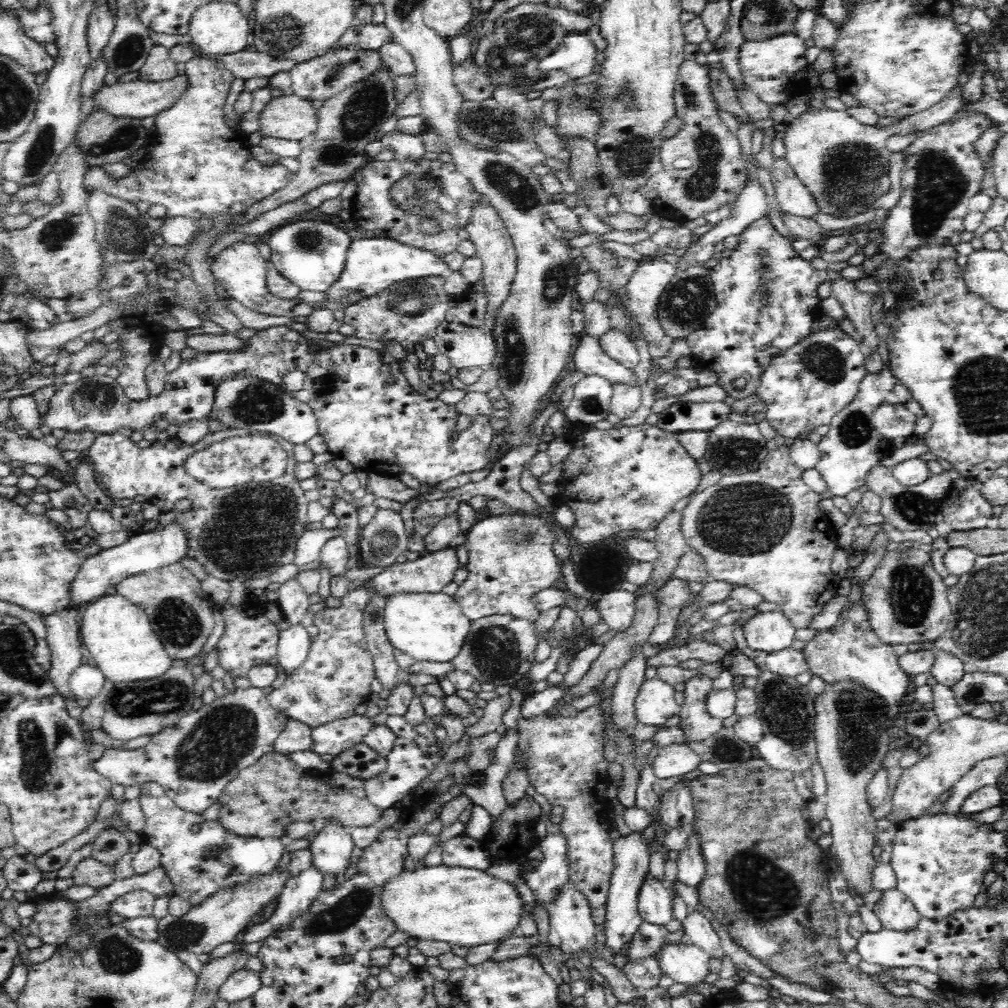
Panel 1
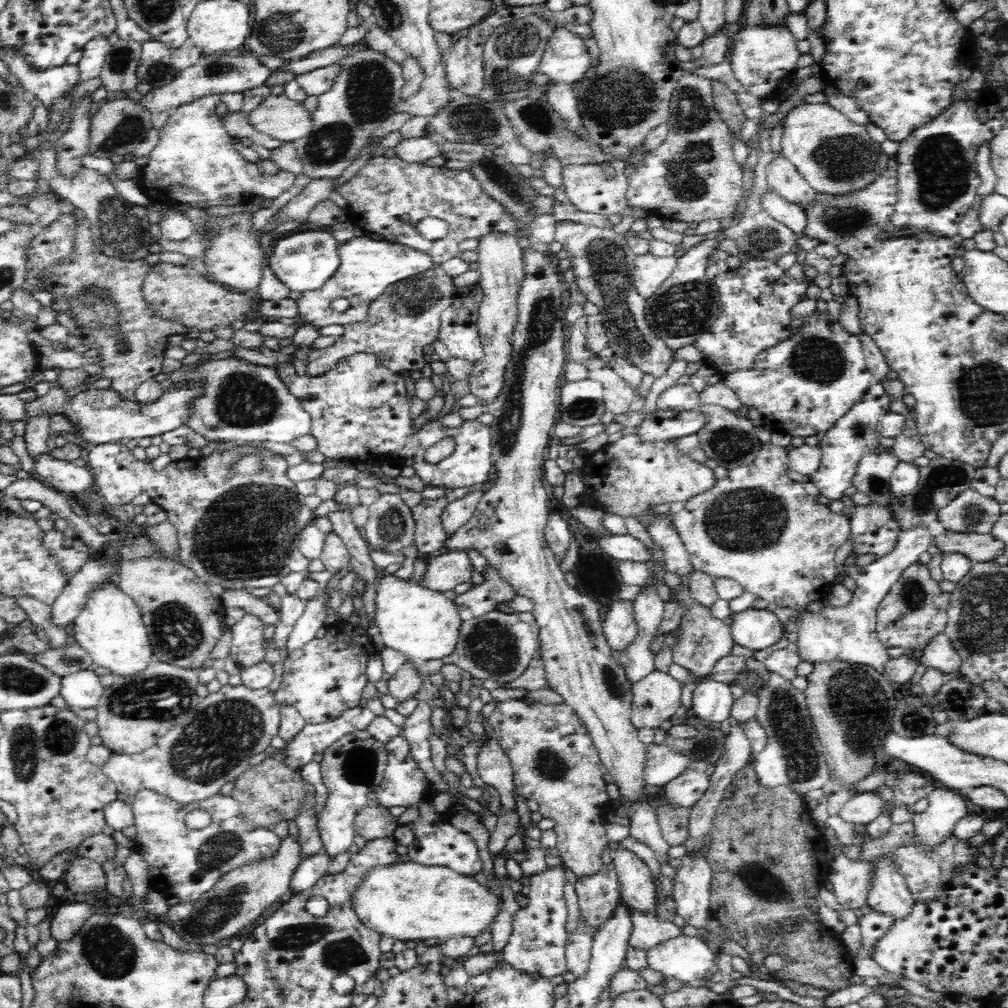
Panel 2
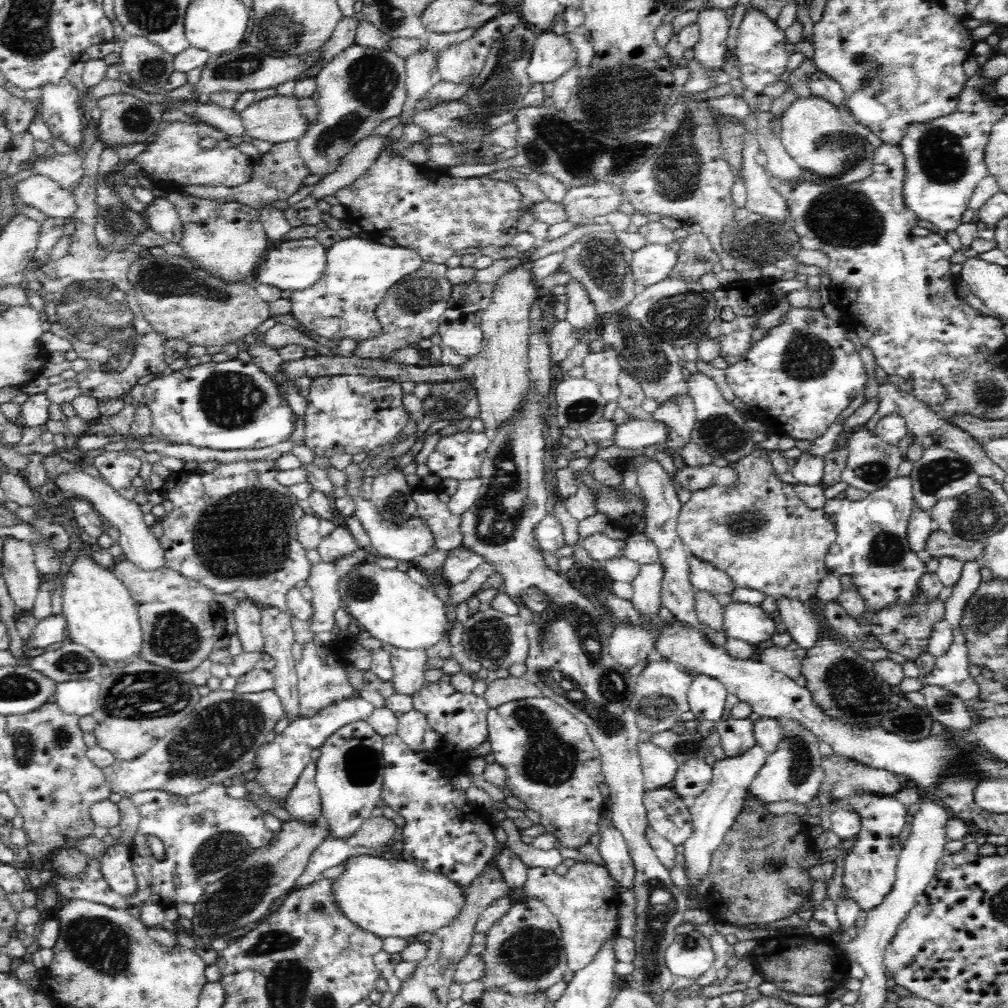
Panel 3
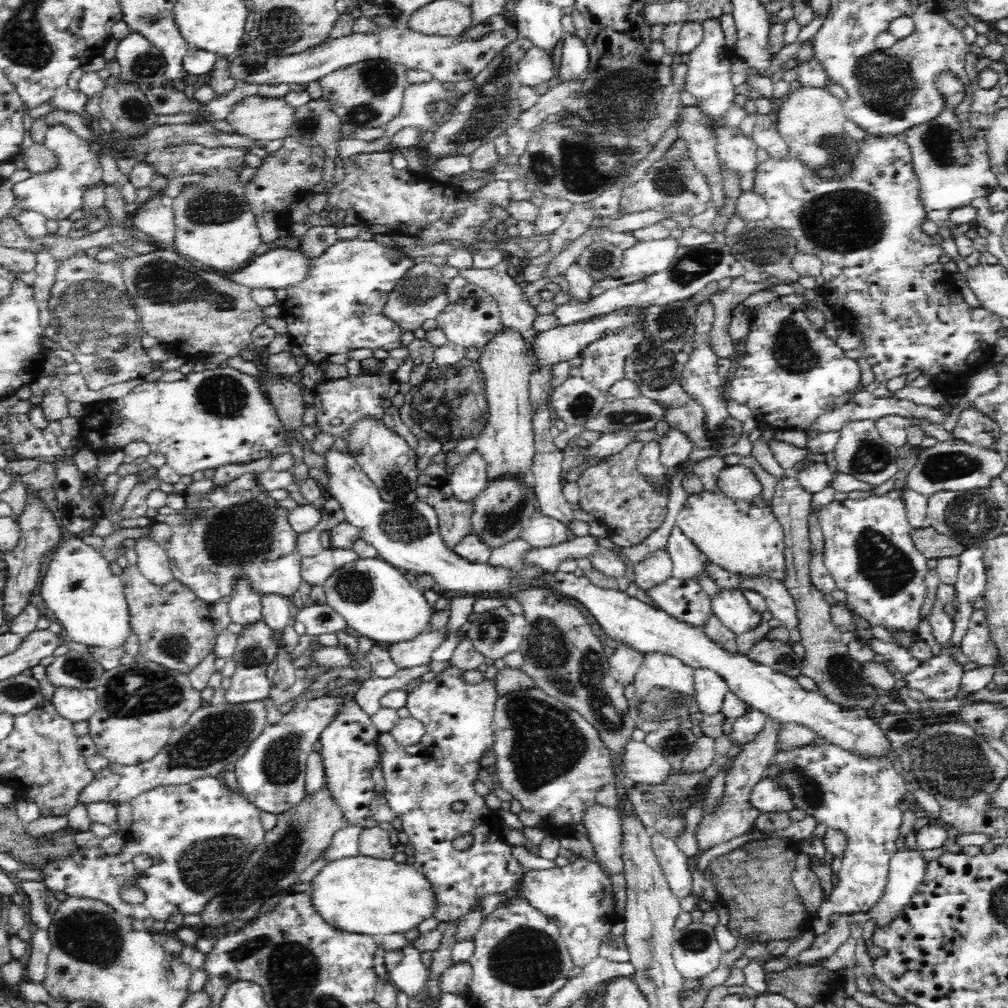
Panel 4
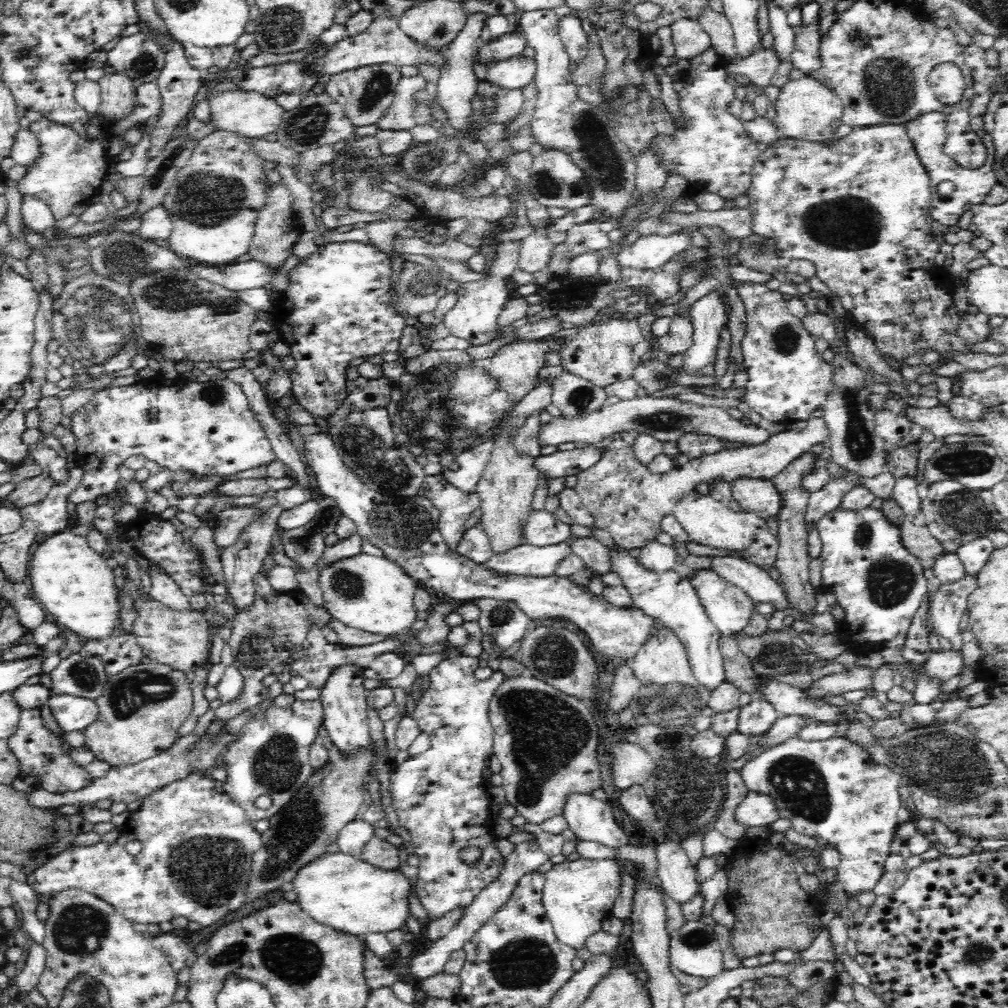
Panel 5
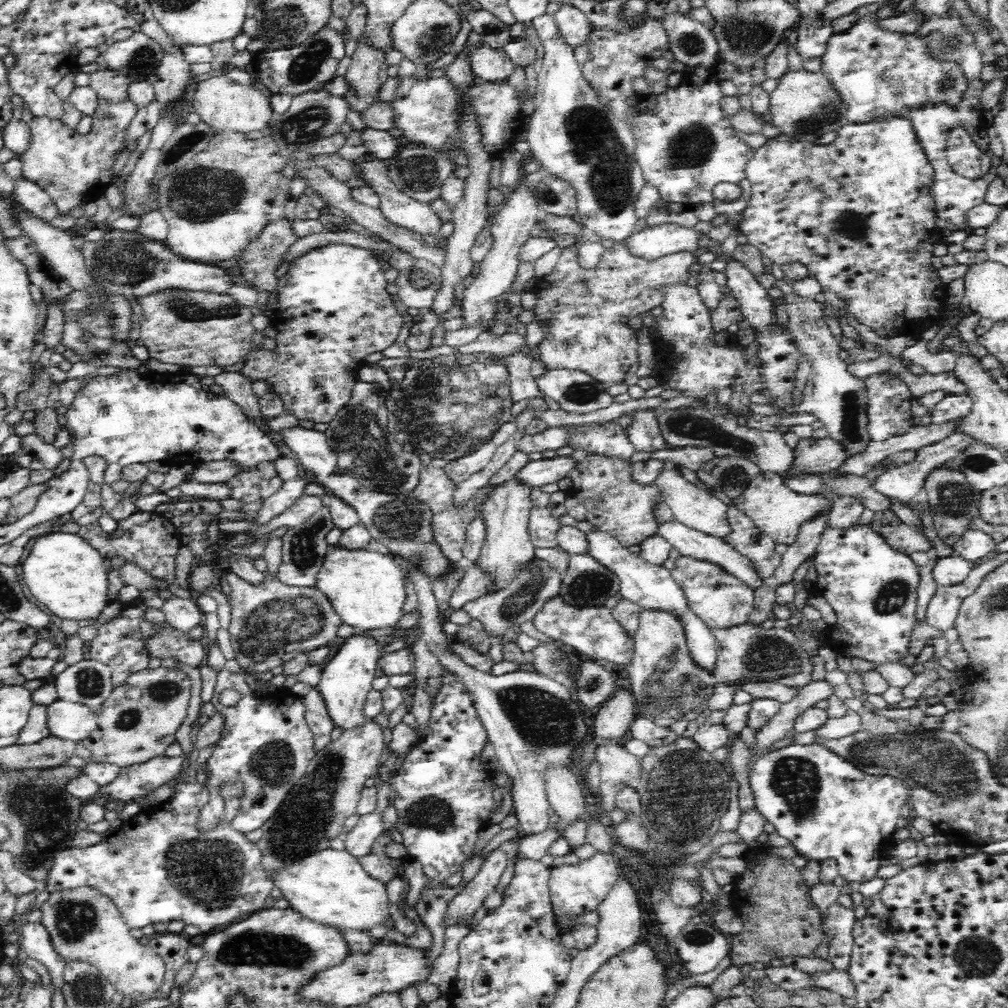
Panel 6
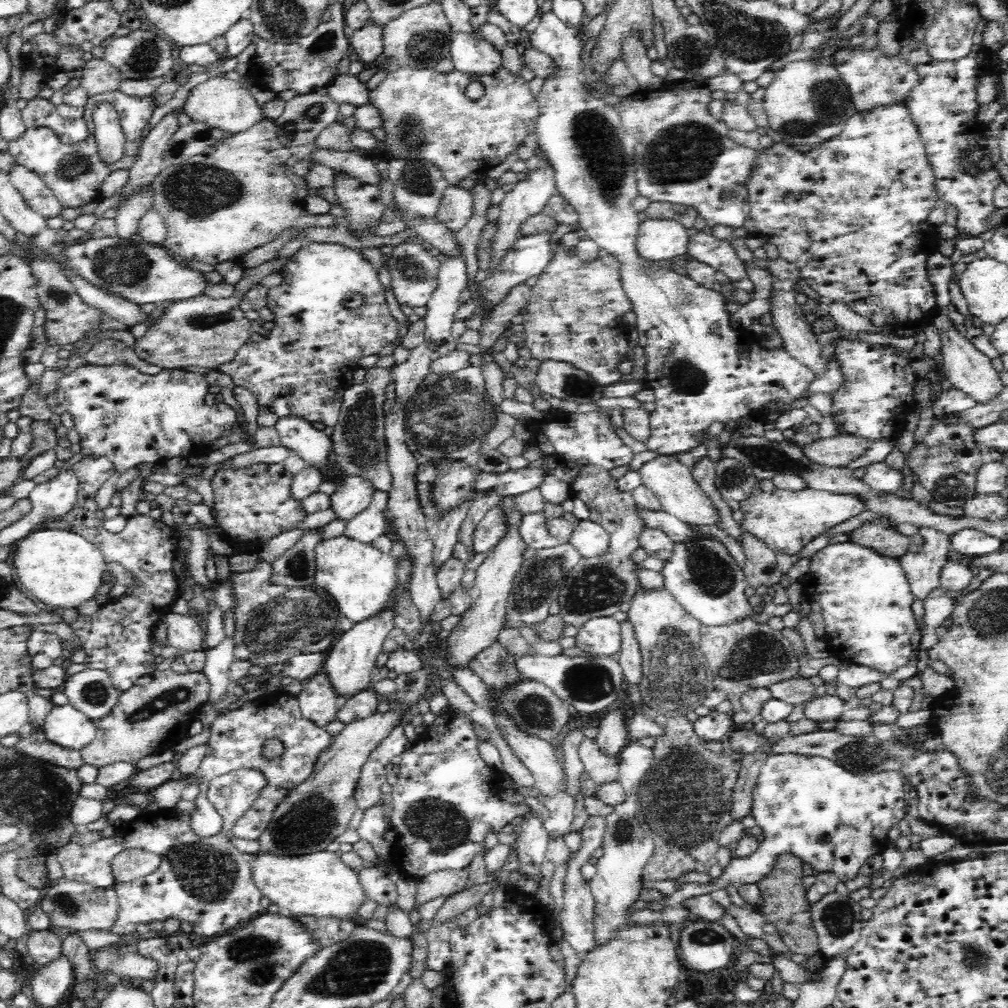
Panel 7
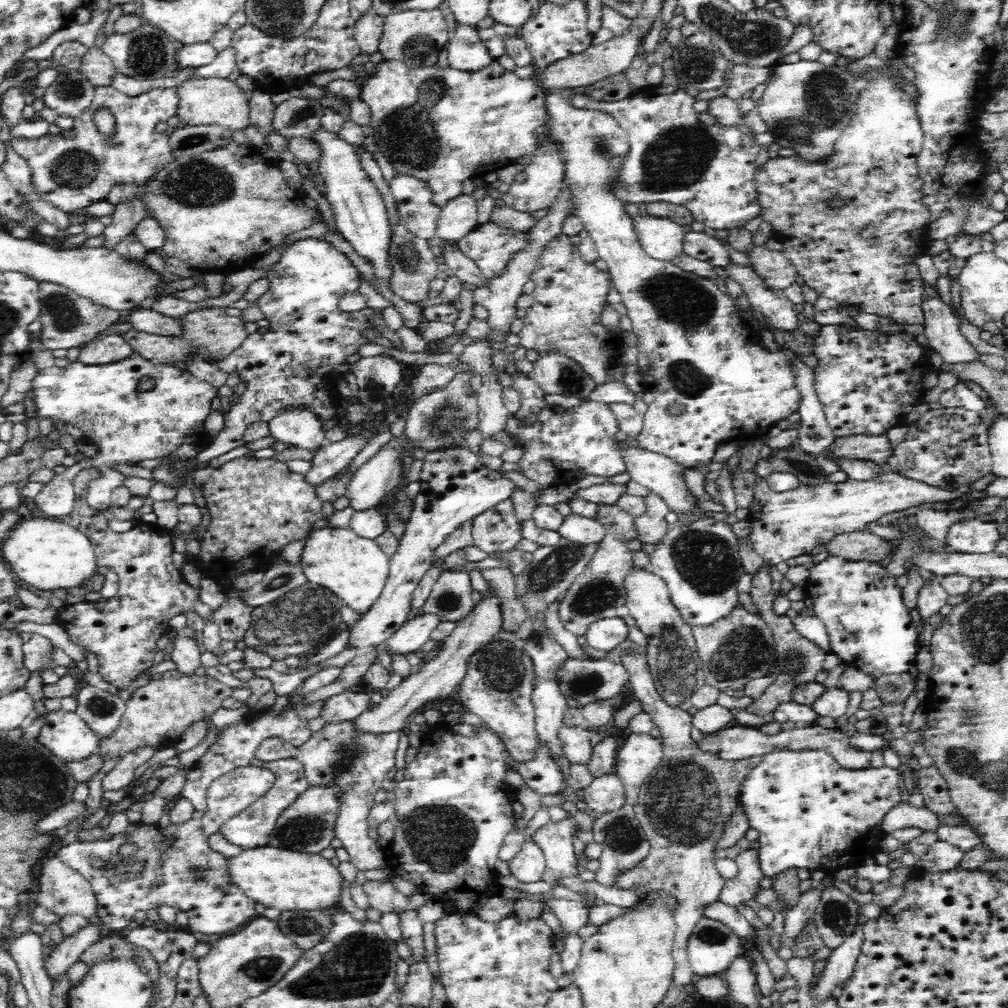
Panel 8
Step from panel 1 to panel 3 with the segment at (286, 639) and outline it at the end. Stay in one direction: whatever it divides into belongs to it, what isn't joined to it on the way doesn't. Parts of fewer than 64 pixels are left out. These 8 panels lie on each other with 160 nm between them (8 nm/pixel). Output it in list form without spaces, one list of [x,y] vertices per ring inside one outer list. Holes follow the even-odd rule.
[[[372,544],[366,549],[358,548],[352,556],[344,556],[334,562],[318,562],[312,564],[307,579],[307,586],[313,591],[309,600],[312,605],[312,616],[307,622],[307,629],[314,634],[331,631],[334,622],[334,612],[341,607],[340,592],[338,590],[341,579],[358,565],[377,556]]]

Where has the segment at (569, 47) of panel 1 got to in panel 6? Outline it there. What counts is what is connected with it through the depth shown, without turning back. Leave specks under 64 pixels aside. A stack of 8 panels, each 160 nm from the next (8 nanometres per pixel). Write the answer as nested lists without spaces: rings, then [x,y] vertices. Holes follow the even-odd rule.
[[[487,45],[481,47],[468,48],[466,46],[466,55],[470,61],[470,67],[476,77],[483,81],[502,82],[508,81],[512,72],[516,70],[516,64],[506,56],[503,49],[490,48]]]

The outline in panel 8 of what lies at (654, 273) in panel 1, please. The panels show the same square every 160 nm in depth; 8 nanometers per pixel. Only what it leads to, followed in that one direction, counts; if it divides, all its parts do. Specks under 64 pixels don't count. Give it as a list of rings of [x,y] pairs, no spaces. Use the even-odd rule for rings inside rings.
[[[634,215],[634,230],[642,250],[656,260],[671,261],[682,254],[684,228],[670,218]]]

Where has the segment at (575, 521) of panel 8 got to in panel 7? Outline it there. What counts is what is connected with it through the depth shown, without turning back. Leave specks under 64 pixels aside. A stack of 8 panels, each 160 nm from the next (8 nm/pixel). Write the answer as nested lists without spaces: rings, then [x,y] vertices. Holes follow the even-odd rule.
[[[582,520],[572,530],[568,542],[573,544],[582,557],[587,559],[602,556],[610,544],[608,531],[600,524]]]

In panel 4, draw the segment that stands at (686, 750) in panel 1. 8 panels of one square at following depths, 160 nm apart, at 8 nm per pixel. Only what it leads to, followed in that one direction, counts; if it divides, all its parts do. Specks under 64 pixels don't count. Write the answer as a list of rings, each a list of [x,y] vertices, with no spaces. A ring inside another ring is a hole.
[[[631,739],[623,754],[623,773],[628,783],[663,785],[670,772],[674,771],[671,762],[660,752],[650,748],[644,741]]]

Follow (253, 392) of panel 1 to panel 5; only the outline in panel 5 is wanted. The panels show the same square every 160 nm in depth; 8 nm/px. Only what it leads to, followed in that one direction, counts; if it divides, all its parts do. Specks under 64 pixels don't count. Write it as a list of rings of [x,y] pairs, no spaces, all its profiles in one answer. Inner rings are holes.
[[[162,371],[156,372],[156,374],[149,378],[142,378],[136,383],[130,384],[128,386],[111,386],[104,389],[100,389],[92,399],[79,408],[71,416],[71,430],[76,436],[76,451],[77,464],[84,468],[84,475],[82,478],[78,478],[76,489],[69,495],[67,499],[69,502],[76,504],[77,506],[81,503],[87,501],[94,501],[99,496],[108,496],[112,492],[118,490],[118,482],[121,479],[119,475],[119,466],[124,464],[130,456],[138,456],[142,454],[146,459],[152,462],[158,463],[161,467],[167,468],[172,472],[190,472],[194,473],[194,477],[202,477],[204,475],[218,475],[219,477],[230,476],[245,470],[250,470],[252,468],[258,468],[259,466],[270,465],[275,459],[275,453],[273,452],[272,444],[268,439],[268,435],[260,427],[254,411],[250,409],[250,401],[248,397],[244,395],[240,385],[234,383],[230,378],[225,377],[222,379],[217,379],[216,377],[210,378],[208,382],[198,382],[190,379],[186,379],[180,375],[173,374],[172,377],[165,376]]]

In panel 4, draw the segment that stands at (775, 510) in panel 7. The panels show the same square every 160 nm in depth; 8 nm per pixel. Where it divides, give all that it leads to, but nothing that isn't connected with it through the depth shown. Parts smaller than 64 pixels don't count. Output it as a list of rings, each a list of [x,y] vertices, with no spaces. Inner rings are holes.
[[[736,464],[718,472],[718,485],[729,498],[737,502],[754,503],[762,495],[762,486],[750,468]]]

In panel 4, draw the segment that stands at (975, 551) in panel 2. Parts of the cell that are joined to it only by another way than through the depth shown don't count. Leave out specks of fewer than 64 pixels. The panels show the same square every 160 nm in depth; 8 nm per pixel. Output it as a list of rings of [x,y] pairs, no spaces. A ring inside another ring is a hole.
[[[931,526],[914,528],[911,530],[910,535],[912,535],[912,541],[914,541],[914,547],[927,559],[959,557],[965,548],[962,543],[952,537],[940,534]]]

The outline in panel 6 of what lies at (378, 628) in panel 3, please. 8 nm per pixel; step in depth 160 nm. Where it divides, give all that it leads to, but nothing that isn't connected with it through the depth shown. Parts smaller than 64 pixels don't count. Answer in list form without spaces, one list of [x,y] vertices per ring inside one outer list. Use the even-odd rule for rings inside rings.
[[[334,545],[325,554],[315,588],[328,597],[344,624],[362,631],[378,630],[393,627],[404,616],[402,606],[406,602],[404,584],[407,579],[406,571],[391,554],[366,549],[348,550]]]

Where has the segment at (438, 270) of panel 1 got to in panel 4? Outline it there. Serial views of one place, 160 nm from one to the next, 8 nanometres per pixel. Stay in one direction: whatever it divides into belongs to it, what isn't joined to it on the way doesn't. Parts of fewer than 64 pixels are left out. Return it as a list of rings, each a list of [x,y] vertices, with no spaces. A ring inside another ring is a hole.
[[[360,239],[354,240],[338,240],[336,243],[333,243],[332,246],[328,247],[324,252],[312,260],[312,264],[308,266],[308,274],[305,275],[305,278],[301,280],[300,283],[297,283],[296,286],[290,286],[287,288],[287,296],[284,301],[282,301],[281,306],[281,316],[286,323],[288,323],[288,335],[293,346],[299,346],[303,352],[308,354],[307,360],[310,360],[310,364],[303,366],[300,369],[300,386],[302,384],[306,385],[310,388],[315,394],[315,386],[319,385],[322,378],[326,378],[324,376],[324,372],[320,370],[320,364],[326,364],[326,356],[328,354],[342,354],[342,352],[348,352],[348,350],[356,350],[356,348],[370,348],[370,350],[384,350],[390,351],[393,348],[402,347],[402,343],[400,342],[400,336],[403,334],[401,328],[390,318],[386,318],[383,315],[383,308],[388,300],[389,294],[394,290],[395,286],[402,281],[406,272],[414,266],[414,259],[406,253],[402,253],[397,249],[386,248],[386,246],[382,246],[380,242],[375,242],[374,240],[364,241]]]

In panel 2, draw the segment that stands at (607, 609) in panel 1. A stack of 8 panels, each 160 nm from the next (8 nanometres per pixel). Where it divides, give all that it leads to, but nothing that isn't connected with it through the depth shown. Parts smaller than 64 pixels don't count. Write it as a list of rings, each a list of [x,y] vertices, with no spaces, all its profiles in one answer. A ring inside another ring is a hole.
[[[633,600],[614,601],[607,611],[603,629],[608,646],[622,654],[637,635]]]

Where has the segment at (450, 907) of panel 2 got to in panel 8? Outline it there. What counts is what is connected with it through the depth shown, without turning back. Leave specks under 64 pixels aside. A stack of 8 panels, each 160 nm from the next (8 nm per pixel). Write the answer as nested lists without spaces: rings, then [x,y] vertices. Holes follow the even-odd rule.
[[[263,846],[262,848],[244,849],[239,855],[228,858],[228,878],[232,885],[240,889],[244,896],[252,899],[255,903],[264,904],[265,908],[275,908],[279,911],[286,910],[318,910],[328,912],[333,907],[340,905],[340,890],[342,890],[342,876],[338,867],[330,863],[318,854],[296,852]]]

